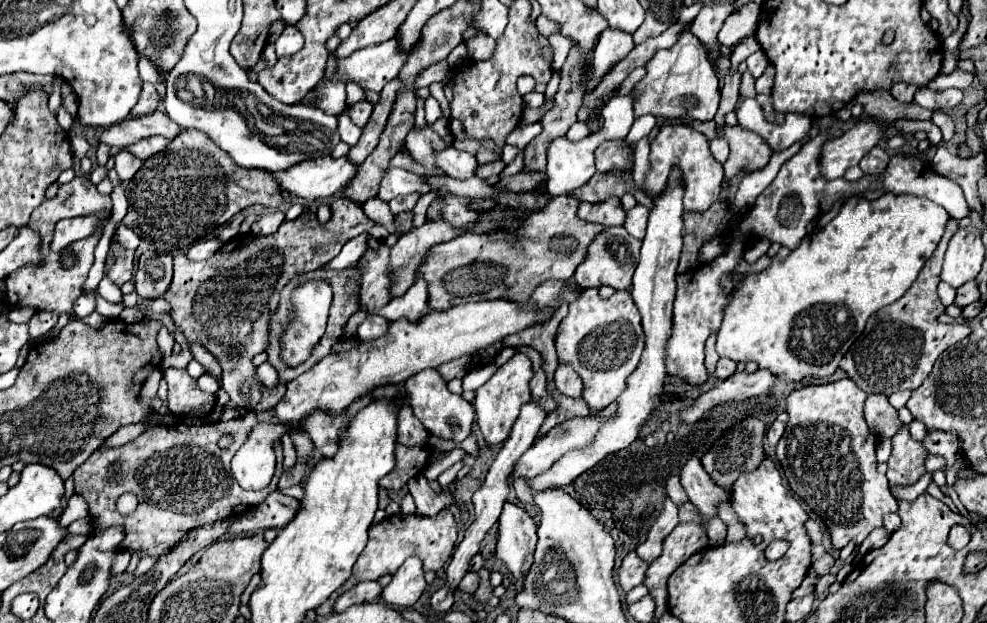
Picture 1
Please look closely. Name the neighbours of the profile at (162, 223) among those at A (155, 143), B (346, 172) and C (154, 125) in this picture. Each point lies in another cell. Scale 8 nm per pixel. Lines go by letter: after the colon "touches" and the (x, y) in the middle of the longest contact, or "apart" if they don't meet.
A: touches (157, 153)
B: touches (278, 182)
C: touches (179, 134)

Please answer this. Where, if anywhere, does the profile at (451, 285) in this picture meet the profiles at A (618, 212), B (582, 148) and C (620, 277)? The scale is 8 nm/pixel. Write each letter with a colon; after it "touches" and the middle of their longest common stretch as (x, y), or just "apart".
A: touches (585, 220)
B: touches (562, 193)
C: touches (585, 252)

